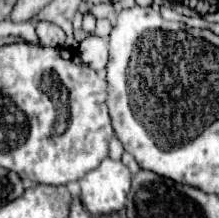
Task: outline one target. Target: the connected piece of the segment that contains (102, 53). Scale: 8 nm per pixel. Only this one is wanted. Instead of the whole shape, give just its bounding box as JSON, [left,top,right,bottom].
[78,35,108,75]

